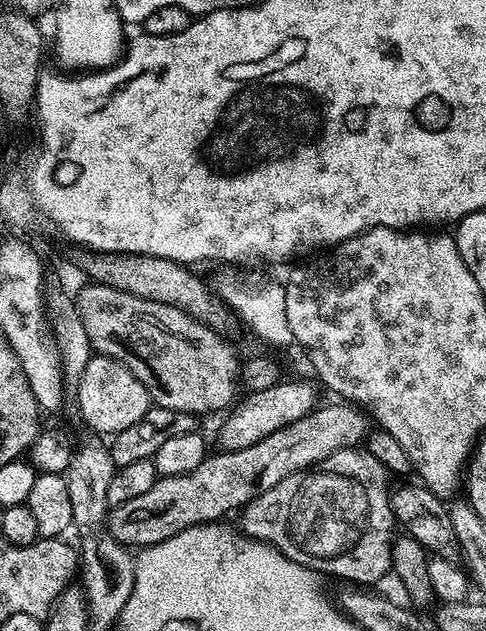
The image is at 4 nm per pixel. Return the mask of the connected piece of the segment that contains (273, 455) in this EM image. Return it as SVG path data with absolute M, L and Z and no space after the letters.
M335 402L317 407L308 412L298 422L290 422L282 426L282 430L274 430L274 434L266 434L262 442L254 442L254 446L226 452L223 450L213 451L204 457L204 460L190 474L178 474L177 476L161 476L146 490L146 494L138 494L124 504L115 505L106 517L108 524L107 535L119 544L132 550L149 548L151 544L166 542L166 538L174 538L187 528L193 528L199 524L215 524L228 518L231 512L239 513L254 498L266 494L266 490L274 490L282 478L290 478L295 472L305 472L313 464L322 462L330 454L334 454L339 448L355 448L365 439L366 416L359 407L347 402Z

